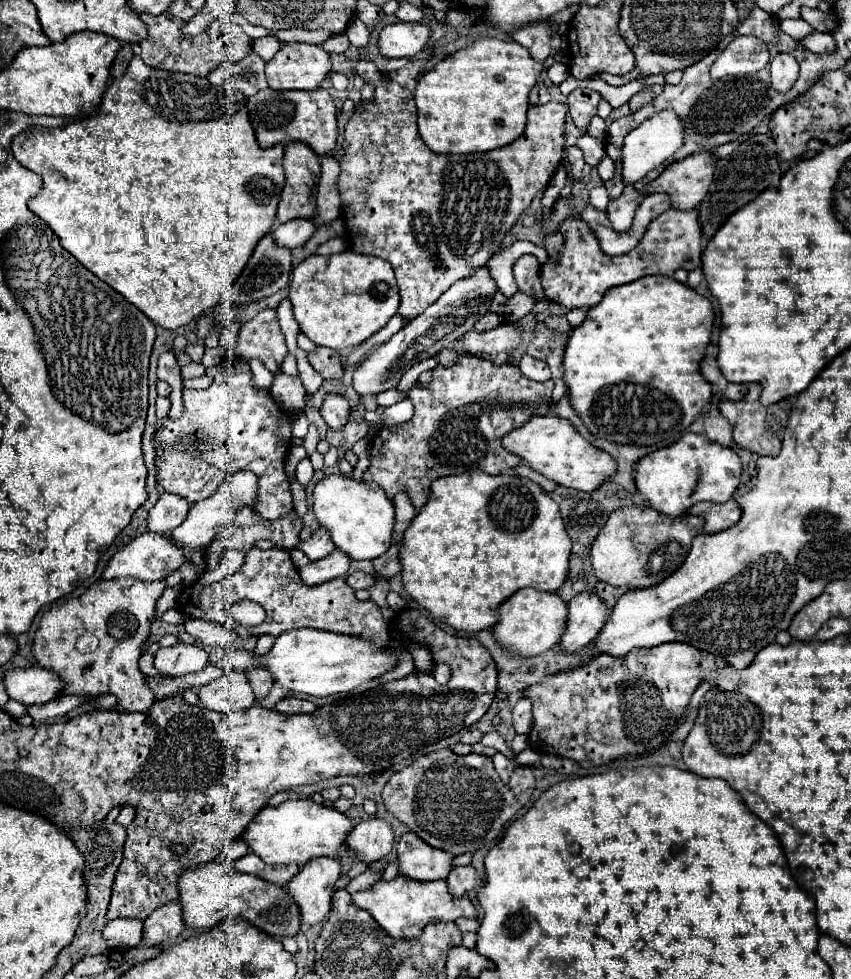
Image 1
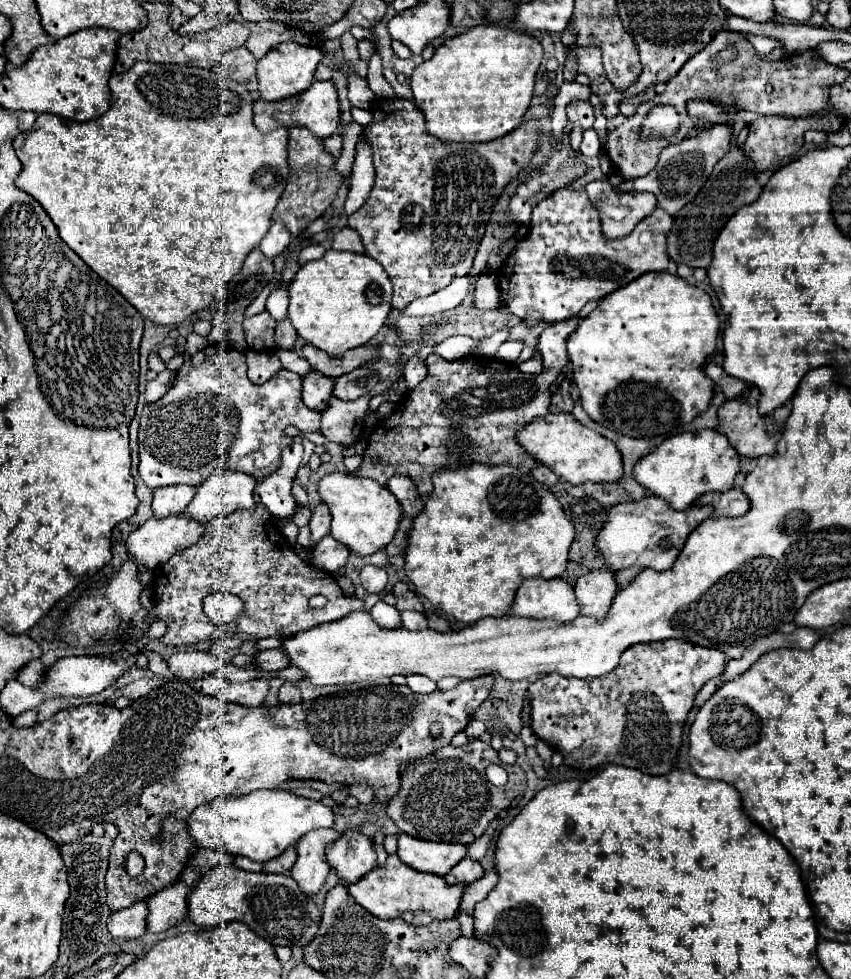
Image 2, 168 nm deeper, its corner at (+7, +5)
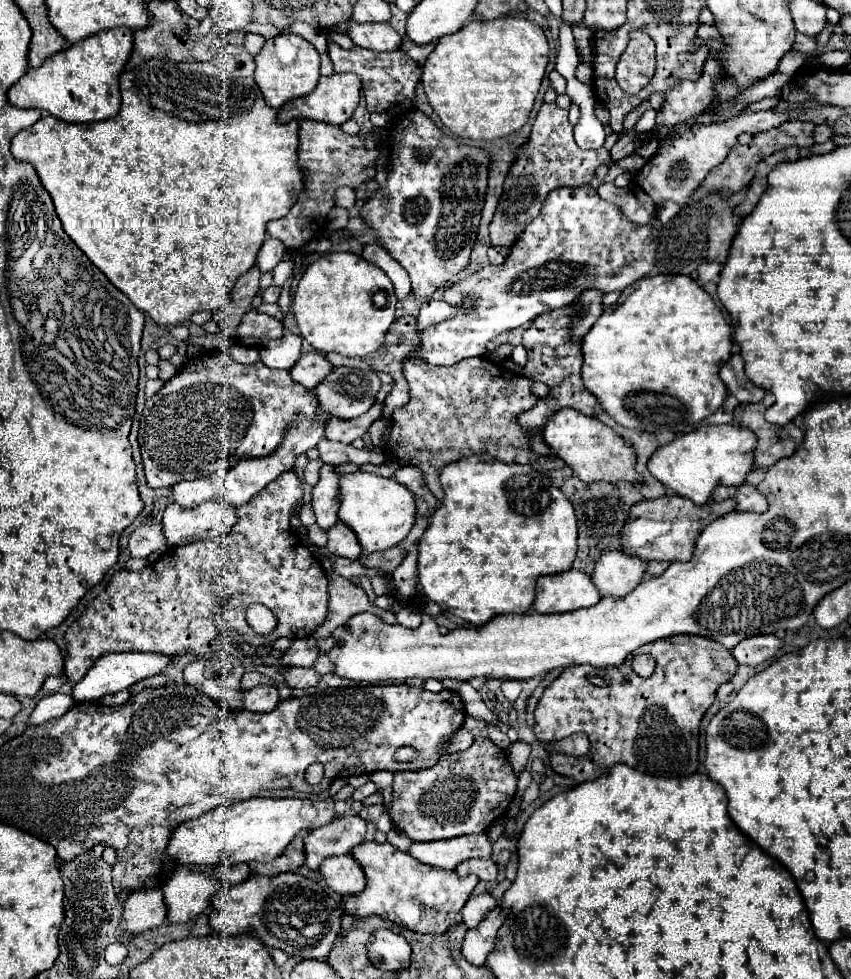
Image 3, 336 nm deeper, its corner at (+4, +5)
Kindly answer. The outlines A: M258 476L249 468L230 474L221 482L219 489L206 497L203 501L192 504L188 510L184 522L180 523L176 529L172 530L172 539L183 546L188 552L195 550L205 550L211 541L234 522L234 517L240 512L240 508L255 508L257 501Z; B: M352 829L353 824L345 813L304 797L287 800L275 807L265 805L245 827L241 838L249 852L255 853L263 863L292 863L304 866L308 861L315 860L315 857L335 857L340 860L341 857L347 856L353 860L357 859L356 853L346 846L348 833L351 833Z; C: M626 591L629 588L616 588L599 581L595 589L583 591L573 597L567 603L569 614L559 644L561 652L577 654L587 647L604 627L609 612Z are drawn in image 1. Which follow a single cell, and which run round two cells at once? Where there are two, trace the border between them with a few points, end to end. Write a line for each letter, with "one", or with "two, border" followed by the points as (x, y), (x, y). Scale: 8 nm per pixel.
A: one
B: one
C: two, border (595, 589), (596, 594), (603, 601), (608, 612)

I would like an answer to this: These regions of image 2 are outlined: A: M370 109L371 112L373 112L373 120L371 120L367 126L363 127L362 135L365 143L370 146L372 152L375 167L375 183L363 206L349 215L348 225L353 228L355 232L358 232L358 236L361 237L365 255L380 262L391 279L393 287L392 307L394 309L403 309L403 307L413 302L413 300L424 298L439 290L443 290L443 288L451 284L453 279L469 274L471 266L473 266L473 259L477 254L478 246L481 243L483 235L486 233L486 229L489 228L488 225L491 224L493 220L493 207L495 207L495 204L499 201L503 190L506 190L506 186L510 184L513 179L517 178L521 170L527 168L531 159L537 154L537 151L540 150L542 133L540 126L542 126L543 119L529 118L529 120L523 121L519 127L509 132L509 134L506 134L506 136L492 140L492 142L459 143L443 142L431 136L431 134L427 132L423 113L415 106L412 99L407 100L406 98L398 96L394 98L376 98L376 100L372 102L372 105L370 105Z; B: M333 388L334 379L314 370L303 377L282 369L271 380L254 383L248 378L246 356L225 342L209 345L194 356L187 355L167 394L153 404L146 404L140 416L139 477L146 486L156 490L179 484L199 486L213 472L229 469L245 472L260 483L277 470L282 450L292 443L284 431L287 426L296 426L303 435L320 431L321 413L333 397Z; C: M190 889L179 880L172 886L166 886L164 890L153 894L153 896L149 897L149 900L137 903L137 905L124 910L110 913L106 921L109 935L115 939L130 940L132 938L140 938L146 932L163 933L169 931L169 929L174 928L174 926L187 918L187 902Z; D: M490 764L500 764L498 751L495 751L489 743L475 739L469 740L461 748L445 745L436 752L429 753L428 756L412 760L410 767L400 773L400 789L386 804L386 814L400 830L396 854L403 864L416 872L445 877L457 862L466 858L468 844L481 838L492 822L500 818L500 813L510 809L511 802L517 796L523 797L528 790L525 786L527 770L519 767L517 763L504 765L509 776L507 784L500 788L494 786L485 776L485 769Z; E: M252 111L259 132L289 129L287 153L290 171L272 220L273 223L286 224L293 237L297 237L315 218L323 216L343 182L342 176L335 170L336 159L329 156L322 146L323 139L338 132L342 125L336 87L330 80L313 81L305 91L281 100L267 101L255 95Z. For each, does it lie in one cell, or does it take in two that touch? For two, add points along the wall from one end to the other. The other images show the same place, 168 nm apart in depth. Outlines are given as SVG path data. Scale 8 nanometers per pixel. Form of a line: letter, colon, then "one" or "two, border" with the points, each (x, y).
A: one
B: two, border (304, 377), (302, 379), (301, 399), (309, 408), (315, 409), (320, 413)
C: two, border (146, 901), (145, 916), (146, 931)
D: two, border (400, 832), (403, 831), (411, 836), (431, 841), (457, 842), (467, 845)
E: two, border (289, 129), (291, 127), (305, 127), (322, 140)

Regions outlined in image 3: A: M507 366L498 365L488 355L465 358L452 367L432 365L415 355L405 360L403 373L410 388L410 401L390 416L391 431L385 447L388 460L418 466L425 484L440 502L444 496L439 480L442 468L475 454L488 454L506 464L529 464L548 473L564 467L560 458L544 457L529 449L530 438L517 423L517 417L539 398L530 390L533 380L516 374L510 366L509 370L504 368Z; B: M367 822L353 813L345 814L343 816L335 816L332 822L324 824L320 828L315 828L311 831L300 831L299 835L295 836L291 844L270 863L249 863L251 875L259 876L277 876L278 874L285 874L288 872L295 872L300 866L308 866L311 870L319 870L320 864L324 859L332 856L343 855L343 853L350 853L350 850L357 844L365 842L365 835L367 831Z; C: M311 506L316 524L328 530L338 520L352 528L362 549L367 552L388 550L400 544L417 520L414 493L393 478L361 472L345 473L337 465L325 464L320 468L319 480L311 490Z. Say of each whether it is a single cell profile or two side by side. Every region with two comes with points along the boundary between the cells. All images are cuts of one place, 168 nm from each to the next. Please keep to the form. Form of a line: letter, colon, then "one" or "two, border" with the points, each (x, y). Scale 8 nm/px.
A: one
B: two, border (309, 831), (303, 838), (305, 862)
C: two, border (343, 472), (340, 479), (339, 504), (336, 512), (338, 519)

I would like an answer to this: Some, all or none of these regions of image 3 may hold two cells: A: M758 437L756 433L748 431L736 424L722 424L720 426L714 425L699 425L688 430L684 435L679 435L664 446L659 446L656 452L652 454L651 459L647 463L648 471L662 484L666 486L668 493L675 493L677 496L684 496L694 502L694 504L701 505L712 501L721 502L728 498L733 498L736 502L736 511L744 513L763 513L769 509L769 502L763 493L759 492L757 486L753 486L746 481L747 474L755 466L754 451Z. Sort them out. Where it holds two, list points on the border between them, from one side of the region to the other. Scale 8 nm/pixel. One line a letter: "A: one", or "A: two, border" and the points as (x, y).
A: two, border (745, 482), (738, 485), (719, 485), (714, 489), (711, 498)

